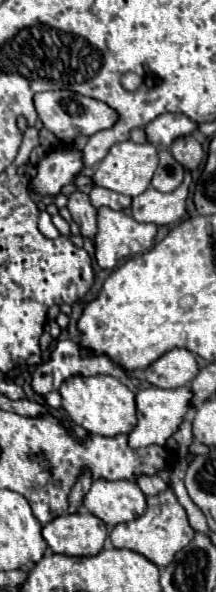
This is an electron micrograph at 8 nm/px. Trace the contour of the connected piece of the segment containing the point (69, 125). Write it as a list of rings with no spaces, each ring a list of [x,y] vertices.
[[[66,89],[36,93],[34,95],[34,107],[36,107],[36,113],[38,113],[40,121],[44,123],[44,127],[48,131],[52,131],[58,139],[64,139],[64,141],[74,139],[78,135],[88,135],[90,137],[96,131],[112,127],[116,123],[116,119],[118,119],[116,111],[112,111],[106,103],[84,97],[84,95],[74,93],[74,91],[66,91]]]

